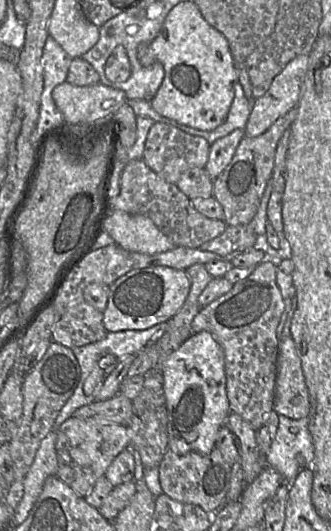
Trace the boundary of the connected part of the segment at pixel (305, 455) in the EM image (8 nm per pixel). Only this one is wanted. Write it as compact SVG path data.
M280 415L266 463L282 475L285 485L290 486L303 469L313 465L314 452L309 417L293 420Z

